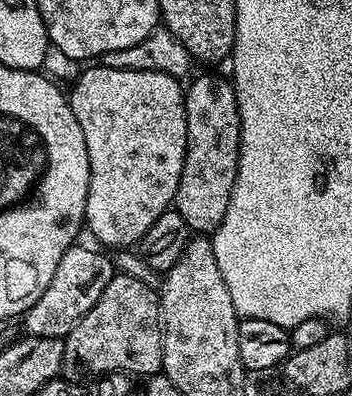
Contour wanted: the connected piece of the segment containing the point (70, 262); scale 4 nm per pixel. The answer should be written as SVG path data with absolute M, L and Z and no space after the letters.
M74 245L67 249L67 253L63 253L63 257L59 257L51 285L47 285L47 289L43 289L43 297L39 297L39 301L35 301L35 305L25 311L25 335L64 339L71 333L71 329L75 329L75 325L79 325L79 321L83 321L83 317L87 317L87 313L91 313L91 305L103 297L103 289L111 285L115 274L112 261L105 256L108 254L93 247Z

